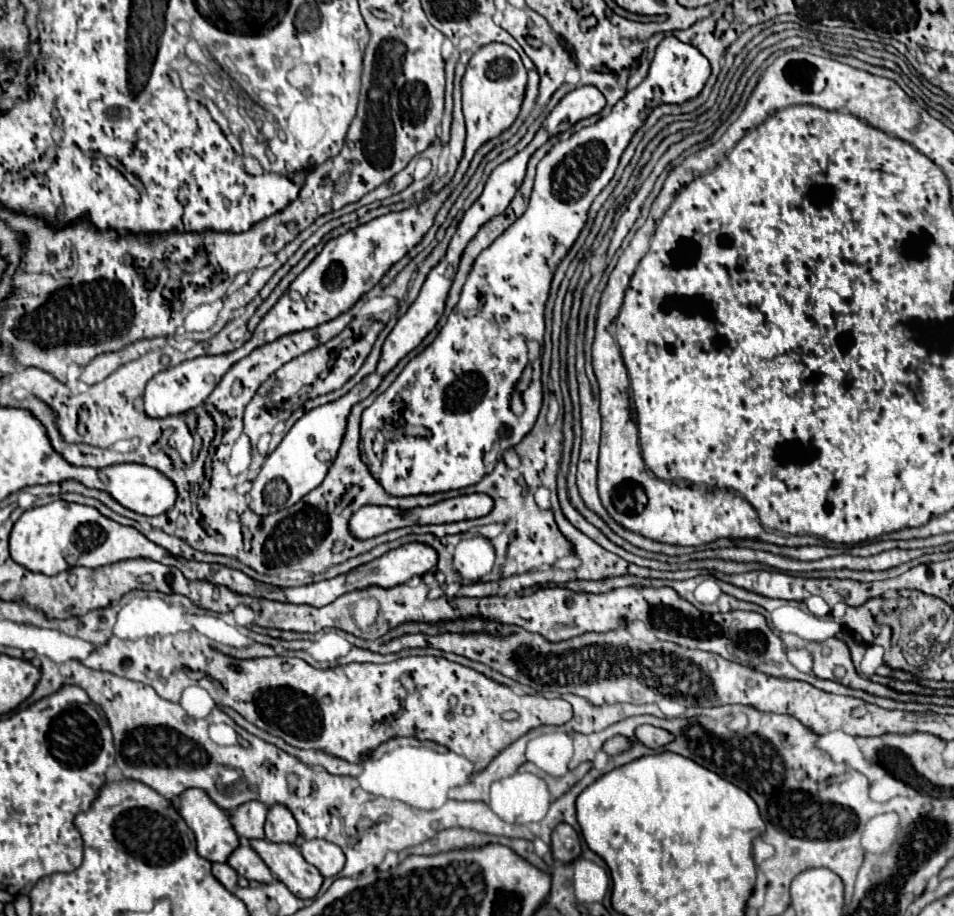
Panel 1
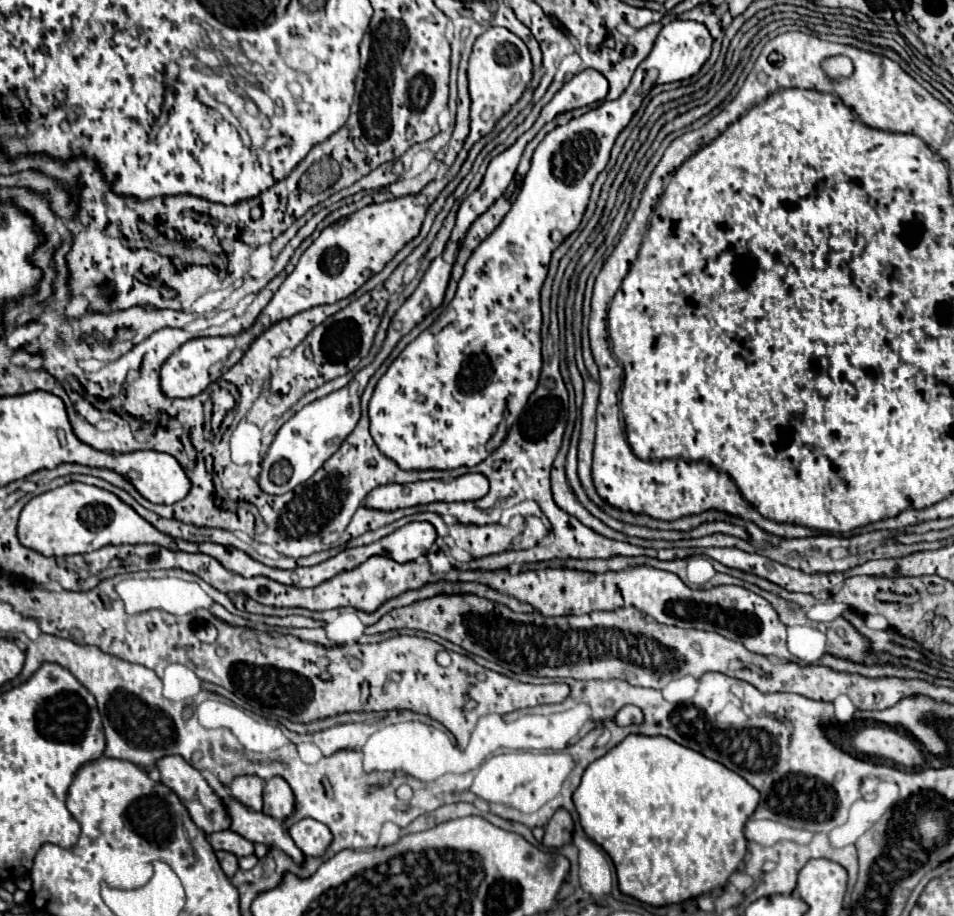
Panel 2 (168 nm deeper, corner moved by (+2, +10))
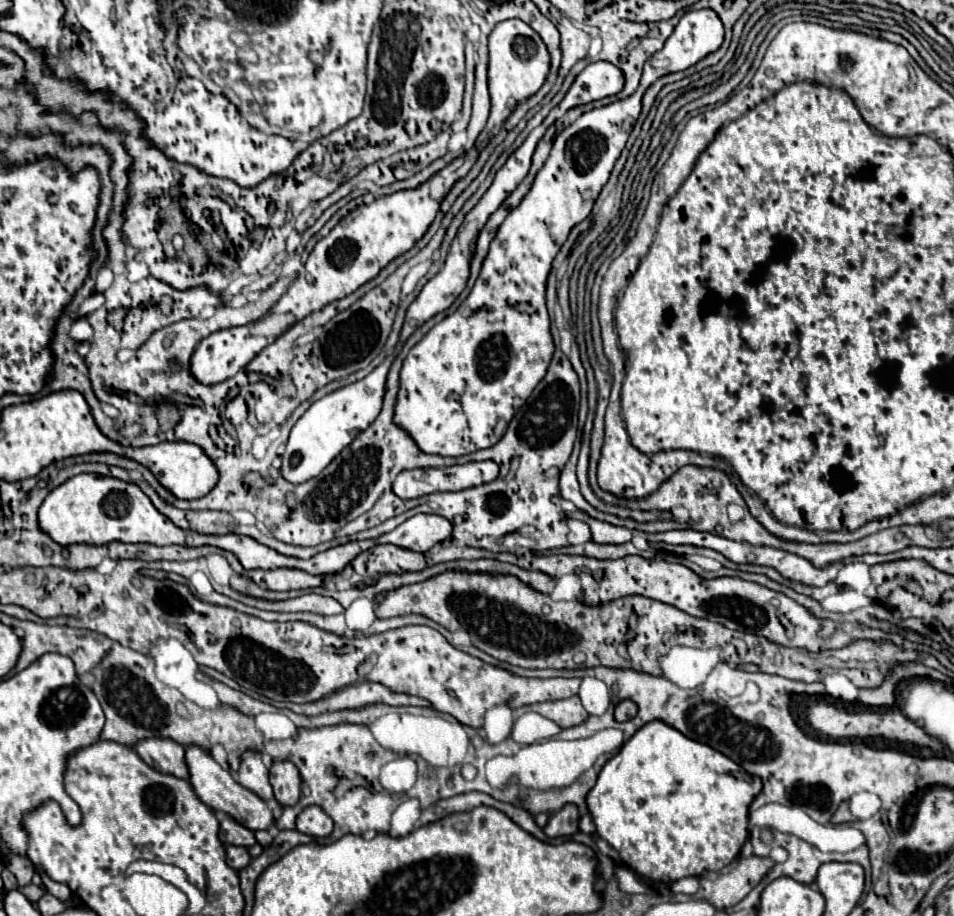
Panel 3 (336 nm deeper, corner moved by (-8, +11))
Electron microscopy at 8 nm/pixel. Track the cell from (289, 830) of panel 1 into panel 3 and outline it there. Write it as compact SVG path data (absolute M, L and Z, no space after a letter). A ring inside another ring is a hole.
M274 761L270 767L270 785L274 789L274 797L282 807L292 807L300 799L302 779L294 763L290 761Z

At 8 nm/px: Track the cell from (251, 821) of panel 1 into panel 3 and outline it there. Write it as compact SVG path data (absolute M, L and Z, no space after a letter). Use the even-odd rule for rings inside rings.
M246 751L242 755L242 765L238 771L238 783L244 785L246 789L252 789L264 801L270 801L274 797L272 787L268 783L268 769L262 763L260 753L256 753L256 751Z

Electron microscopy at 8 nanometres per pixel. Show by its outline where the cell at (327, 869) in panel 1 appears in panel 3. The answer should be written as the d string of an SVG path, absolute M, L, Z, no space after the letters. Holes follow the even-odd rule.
M310 805L298 815L296 829L300 833L304 833L304 835L310 835L310 837L316 837L316 839L324 839L324 837L328 837L332 833L334 823L318 805Z

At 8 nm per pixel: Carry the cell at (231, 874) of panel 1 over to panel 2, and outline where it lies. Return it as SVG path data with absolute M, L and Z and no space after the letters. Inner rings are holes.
M218 852L216 856L218 856L218 860L220 860L220 866L222 866L224 874L226 874L228 878L232 878L234 872L238 870L238 858L236 858L234 854L230 854L230 852Z

